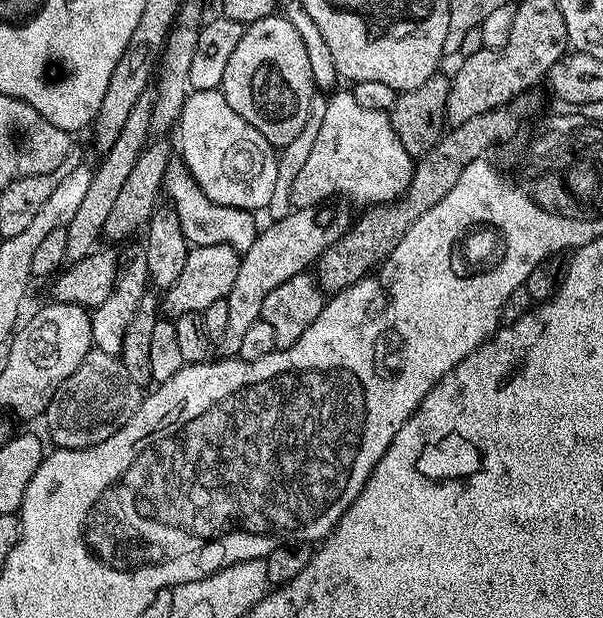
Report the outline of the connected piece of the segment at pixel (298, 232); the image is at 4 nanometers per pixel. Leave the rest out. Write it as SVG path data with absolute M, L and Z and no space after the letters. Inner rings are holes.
M328 205L299 206L290 209L290 214L277 218L269 227L258 233L255 244L241 254L239 272L235 272L235 284L231 284L231 292L227 300L227 328L223 336L215 344L215 350L221 358L232 358L237 355L241 342L251 329L251 324L261 321L263 300L279 284L291 280L291 276L306 273L316 263L319 256L349 231L351 217L348 205L337 206L328 210ZM346 206L346 207L345 207Z

